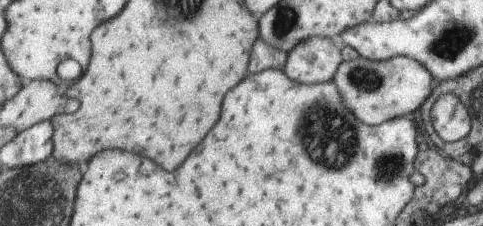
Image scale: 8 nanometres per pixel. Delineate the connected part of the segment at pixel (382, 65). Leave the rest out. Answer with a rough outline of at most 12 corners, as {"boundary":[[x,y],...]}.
{"boundary":[[358,57],[334,80],[371,126],[420,109],[433,91],[420,60]]}

